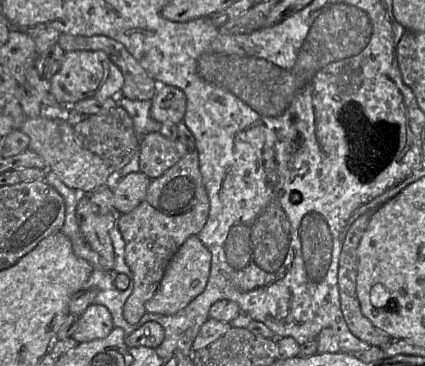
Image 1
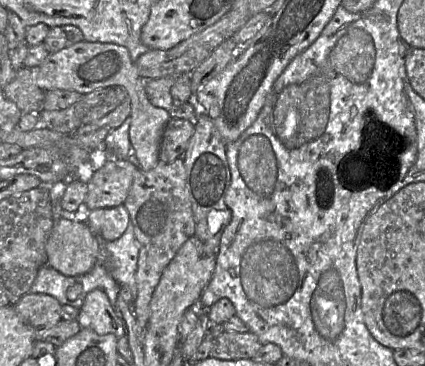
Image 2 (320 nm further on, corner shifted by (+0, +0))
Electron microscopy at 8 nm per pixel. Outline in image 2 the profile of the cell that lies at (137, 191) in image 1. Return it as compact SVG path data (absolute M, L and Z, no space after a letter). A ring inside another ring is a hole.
M108 154L108 161L96 170L87 183L84 201L86 211L122 205L130 190L138 168L128 160L119 160Z

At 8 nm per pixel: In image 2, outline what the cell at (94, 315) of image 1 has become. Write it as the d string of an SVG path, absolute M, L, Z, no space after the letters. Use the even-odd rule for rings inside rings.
M101 289L90 291L79 311L77 322L82 328L88 328L98 335L113 334L118 339L123 336L122 322Z

